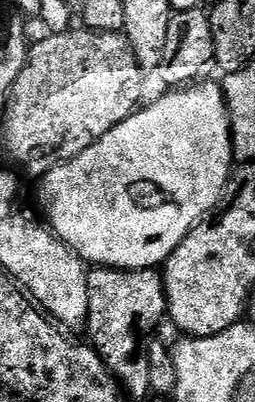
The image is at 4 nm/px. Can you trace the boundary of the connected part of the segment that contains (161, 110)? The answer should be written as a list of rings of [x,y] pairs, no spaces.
[[[208,80],[183,91],[168,91],[153,105],[137,108],[118,127],[106,131],[106,135],[86,147],[86,151],[39,178],[40,201],[48,216],[47,224],[89,266],[110,269],[163,266],[188,234],[221,204],[234,172],[232,124],[223,88]]]

